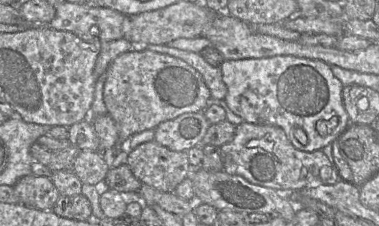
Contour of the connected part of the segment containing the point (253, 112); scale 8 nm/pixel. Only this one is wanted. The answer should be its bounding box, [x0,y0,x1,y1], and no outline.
[220,55,350,152]

